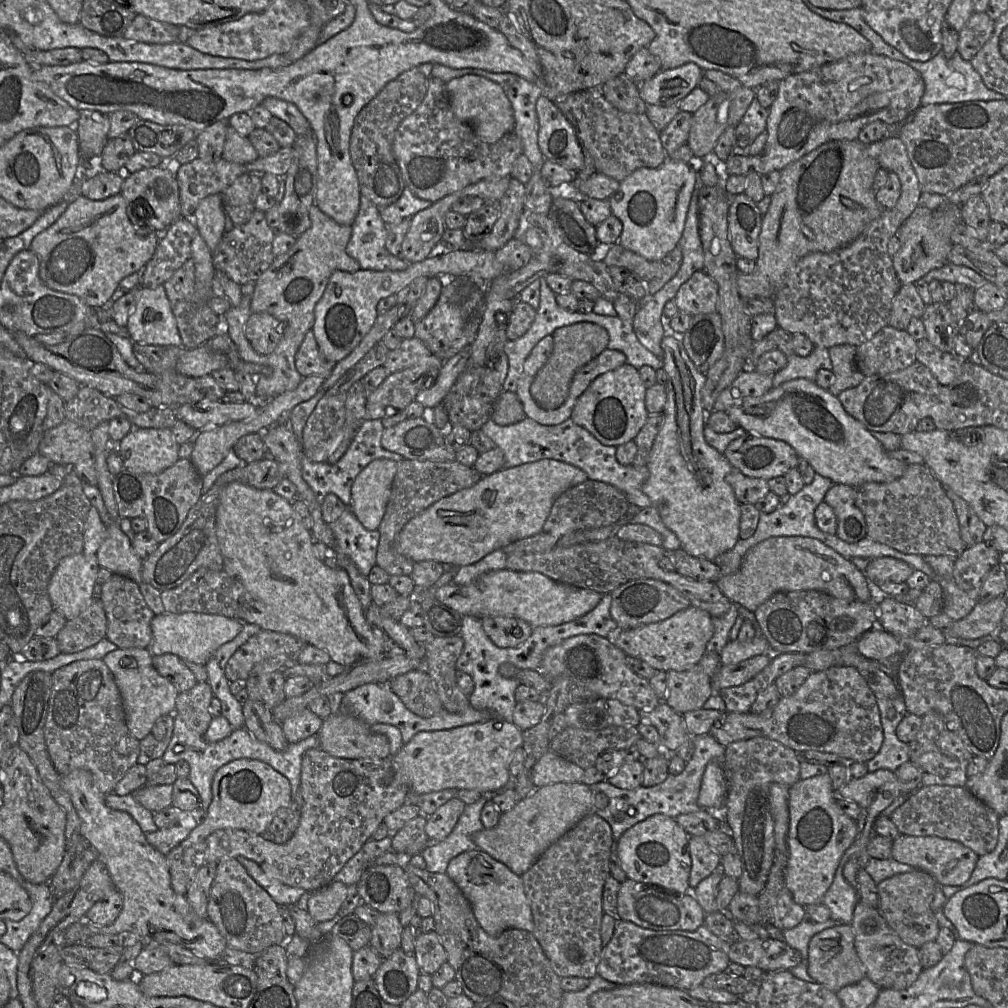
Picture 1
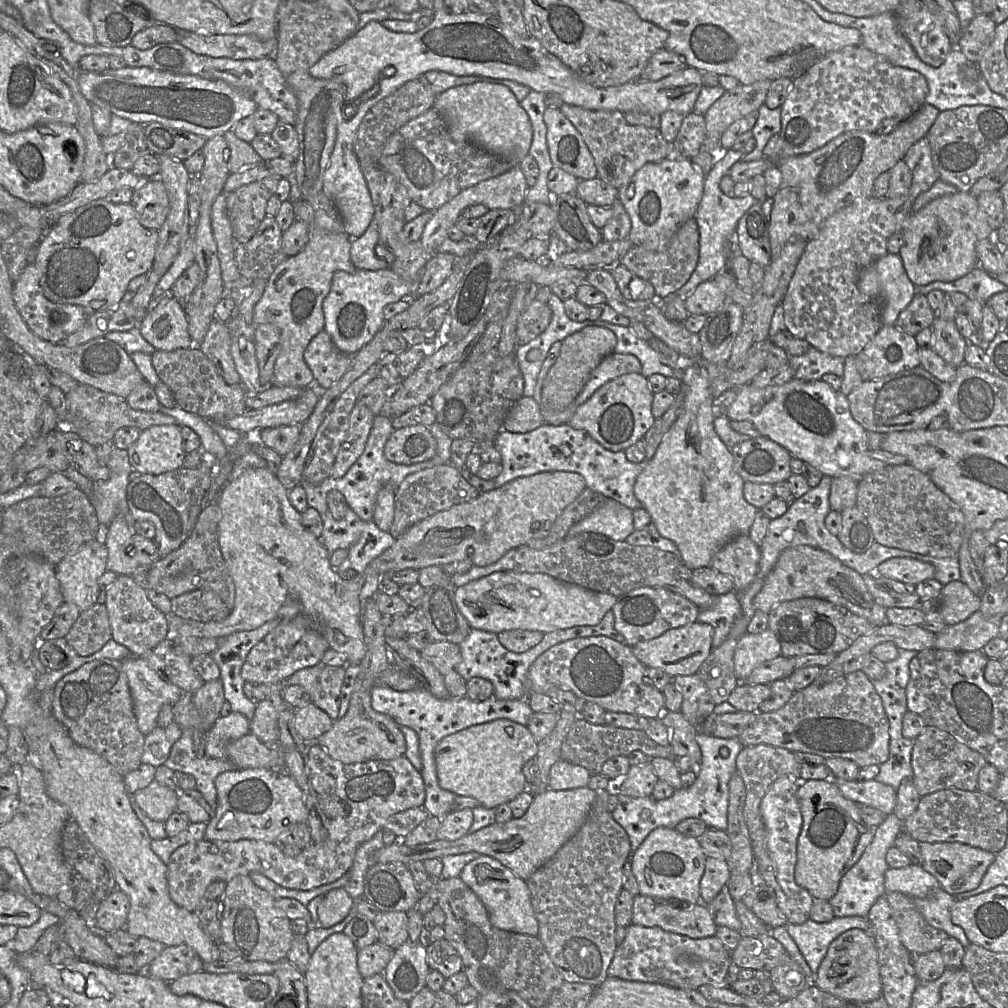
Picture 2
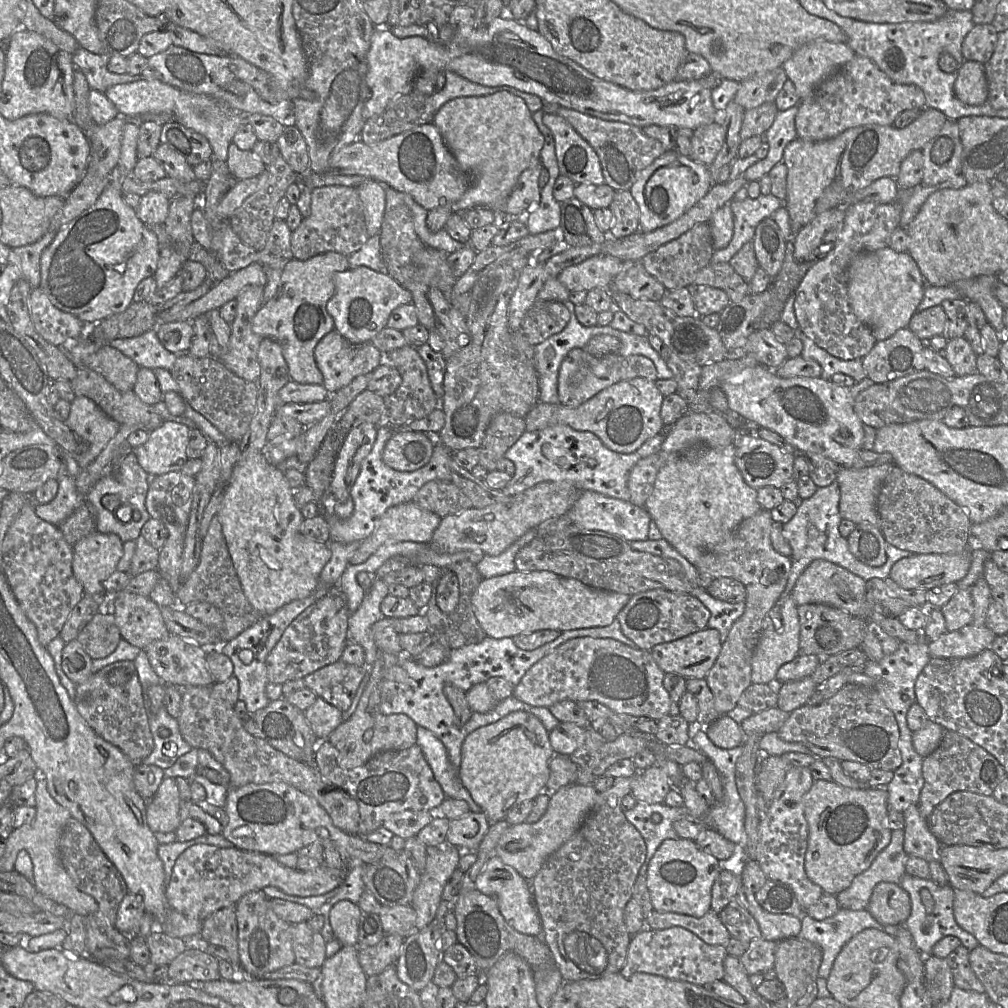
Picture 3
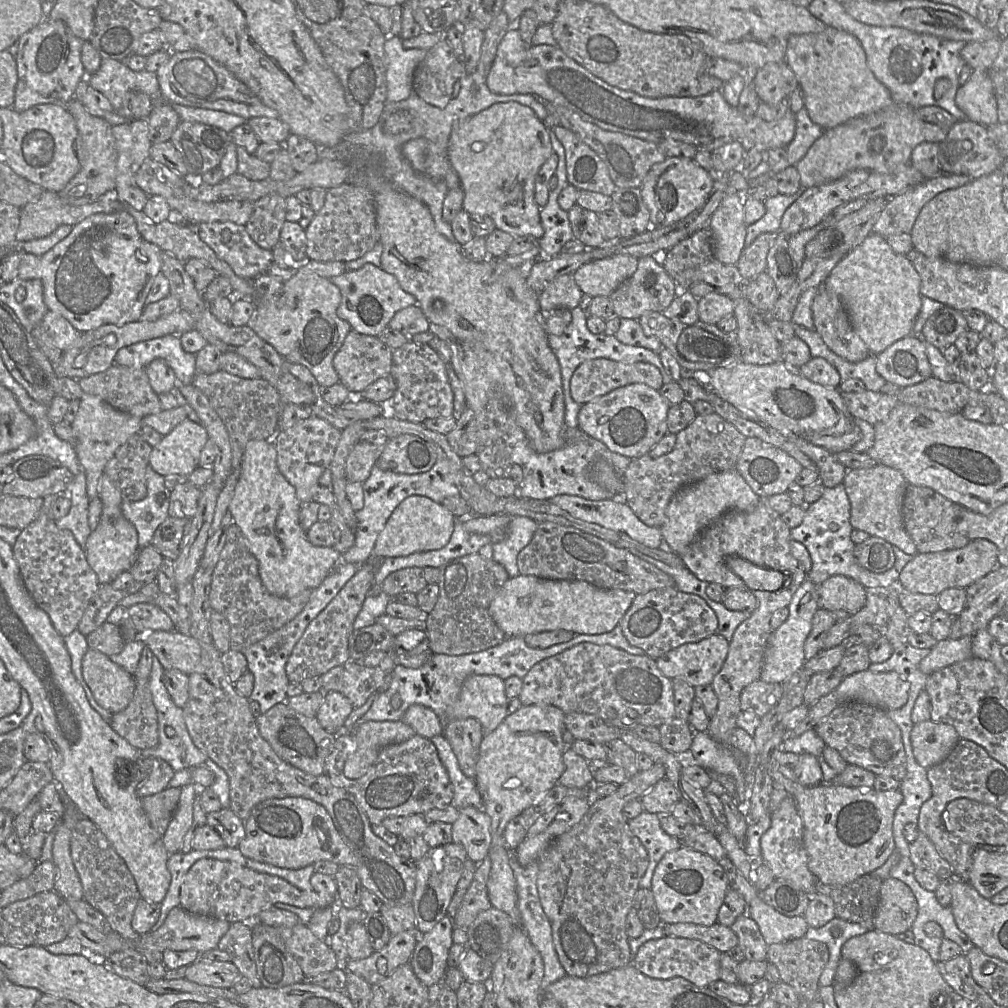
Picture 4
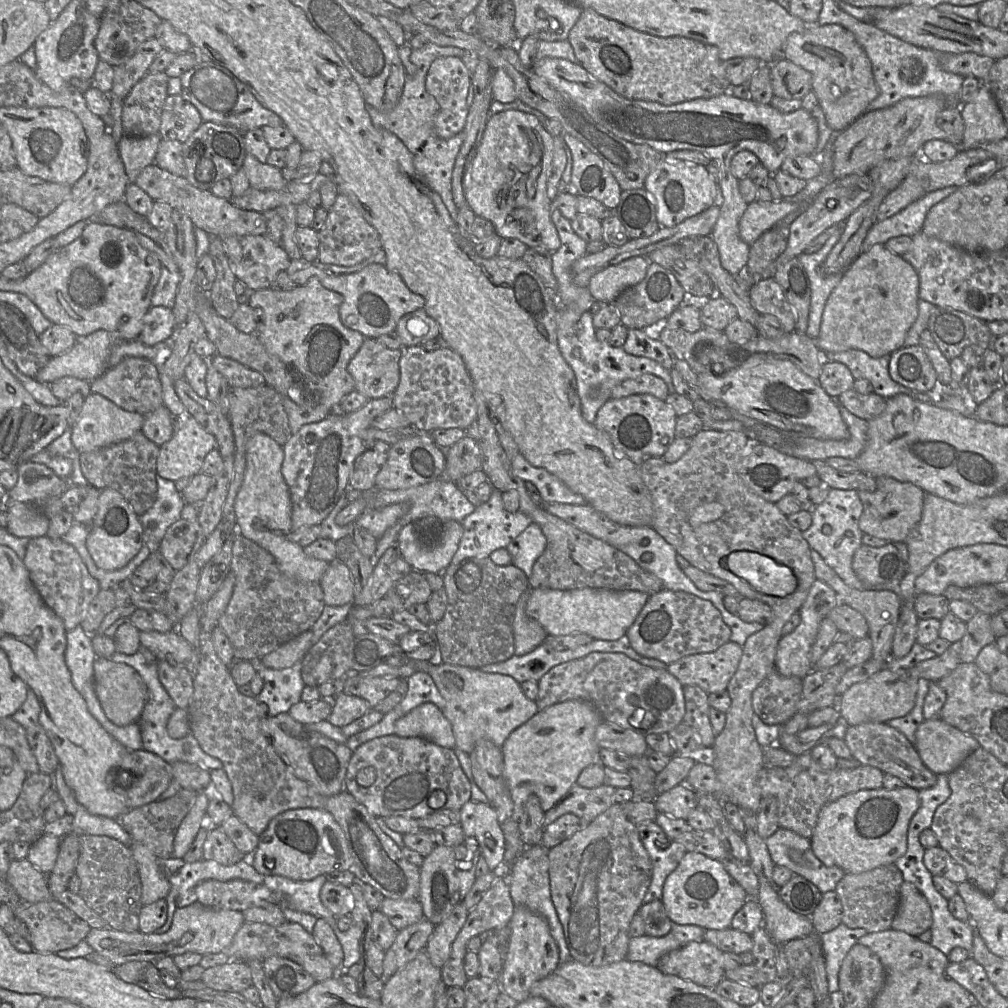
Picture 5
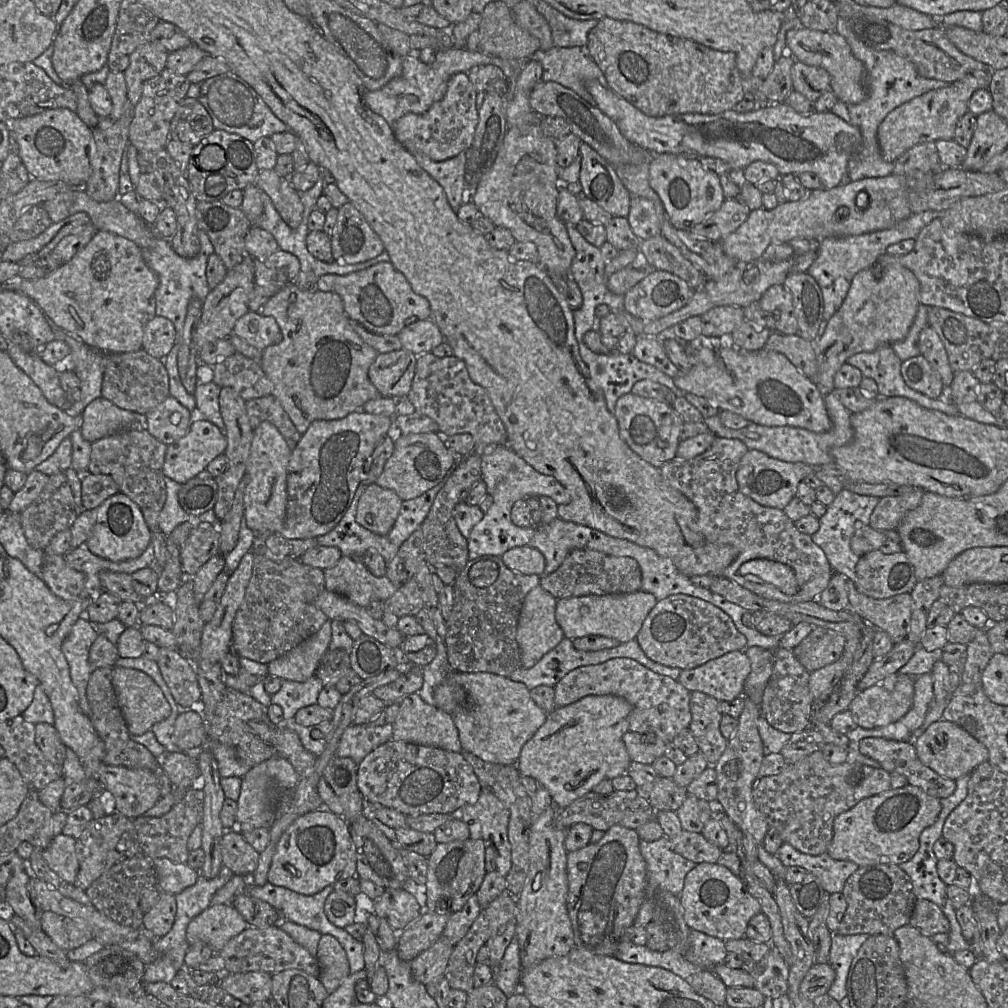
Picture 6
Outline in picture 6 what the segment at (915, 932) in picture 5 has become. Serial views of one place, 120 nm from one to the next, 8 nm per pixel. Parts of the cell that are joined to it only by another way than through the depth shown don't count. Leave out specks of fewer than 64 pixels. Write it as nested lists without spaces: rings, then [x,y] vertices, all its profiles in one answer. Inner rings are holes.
[[[917,899],[909,925],[923,935],[932,937],[938,933],[948,933],[950,923],[937,904],[926,899]]]

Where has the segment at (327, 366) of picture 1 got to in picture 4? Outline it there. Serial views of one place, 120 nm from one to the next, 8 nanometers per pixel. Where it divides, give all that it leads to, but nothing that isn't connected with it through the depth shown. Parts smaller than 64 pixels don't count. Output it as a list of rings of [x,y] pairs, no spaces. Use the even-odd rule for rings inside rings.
[[[351,330],[333,359],[333,366],[339,376],[339,383],[350,393],[362,394],[379,378],[391,374],[393,350],[378,337],[363,335]]]

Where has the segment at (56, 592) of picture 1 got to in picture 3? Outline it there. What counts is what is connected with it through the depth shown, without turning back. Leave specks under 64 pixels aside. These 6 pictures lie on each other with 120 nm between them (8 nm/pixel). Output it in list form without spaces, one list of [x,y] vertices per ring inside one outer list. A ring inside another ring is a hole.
[[[94,531],[73,545],[72,570],[85,594],[105,593],[103,582],[116,571],[123,541],[112,533]]]

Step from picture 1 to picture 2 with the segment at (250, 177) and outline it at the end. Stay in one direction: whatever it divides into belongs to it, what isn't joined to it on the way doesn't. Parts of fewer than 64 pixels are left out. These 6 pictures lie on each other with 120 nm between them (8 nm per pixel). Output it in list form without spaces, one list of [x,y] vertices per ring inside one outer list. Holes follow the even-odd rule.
[[[280,176],[266,177],[243,185],[226,195],[226,209],[234,239],[249,241],[266,217],[268,200],[275,195]]]

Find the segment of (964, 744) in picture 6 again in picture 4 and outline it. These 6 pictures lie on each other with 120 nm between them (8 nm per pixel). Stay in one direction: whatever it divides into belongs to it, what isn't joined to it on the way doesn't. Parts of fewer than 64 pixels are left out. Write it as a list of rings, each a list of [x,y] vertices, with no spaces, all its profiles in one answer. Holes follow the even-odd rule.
[[[932,720],[915,724],[911,732],[914,757],[926,769],[945,760],[959,740],[952,725]]]

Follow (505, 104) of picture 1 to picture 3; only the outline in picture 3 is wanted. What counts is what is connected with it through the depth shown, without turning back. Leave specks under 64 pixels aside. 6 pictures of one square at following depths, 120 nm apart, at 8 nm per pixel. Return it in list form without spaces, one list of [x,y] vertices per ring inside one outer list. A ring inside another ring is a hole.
[[[508,91],[458,97],[435,113],[433,123],[470,182],[461,199],[452,205],[453,212],[485,207],[501,219],[509,218],[503,214],[508,197],[521,173],[540,161],[544,145],[544,137],[525,101]]]

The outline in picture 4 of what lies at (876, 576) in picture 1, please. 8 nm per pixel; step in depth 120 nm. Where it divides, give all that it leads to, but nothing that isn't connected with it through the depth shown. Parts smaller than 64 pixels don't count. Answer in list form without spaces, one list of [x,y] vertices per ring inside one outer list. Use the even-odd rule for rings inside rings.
[[[975,539],[959,549],[940,552],[917,553],[899,575],[898,581],[912,593],[940,594],[948,588],[966,589],[969,585],[986,576],[998,566],[997,546],[986,539]]]

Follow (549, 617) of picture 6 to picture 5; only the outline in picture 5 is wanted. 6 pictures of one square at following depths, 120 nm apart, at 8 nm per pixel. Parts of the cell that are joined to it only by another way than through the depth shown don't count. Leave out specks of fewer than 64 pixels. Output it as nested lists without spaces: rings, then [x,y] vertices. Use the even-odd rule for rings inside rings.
[[[525,595],[519,600],[513,621],[515,654],[522,656],[544,644],[548,633],[535,619],[525,611]]]

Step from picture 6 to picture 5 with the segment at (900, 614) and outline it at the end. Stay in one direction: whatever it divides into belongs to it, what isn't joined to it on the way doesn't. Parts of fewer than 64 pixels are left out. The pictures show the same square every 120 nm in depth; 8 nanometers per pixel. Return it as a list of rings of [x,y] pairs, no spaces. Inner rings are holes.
[[[811,549],[811,559],[814,564],[816,579],[828,584],[834,590],[840,603],[858,611],[866,619],[869,626],[868,637],[872,641],[871,659],[875,659],[878,662],[888,662],[891,657],[893,638],[902,606],[902,601],[897,592],[894,590],[857,590],[853,587],[849,587],[838,574],[826,564],[821,555],[813,549]]]

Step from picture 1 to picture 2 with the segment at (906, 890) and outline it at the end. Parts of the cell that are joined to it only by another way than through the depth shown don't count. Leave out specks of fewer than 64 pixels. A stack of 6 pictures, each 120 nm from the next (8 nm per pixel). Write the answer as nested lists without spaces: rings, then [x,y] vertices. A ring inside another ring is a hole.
[[[887,892],[885,895],[892,908],[900,939],[912,955],[941,949],[949,935],[925,921],[912,897],[901,892]]]

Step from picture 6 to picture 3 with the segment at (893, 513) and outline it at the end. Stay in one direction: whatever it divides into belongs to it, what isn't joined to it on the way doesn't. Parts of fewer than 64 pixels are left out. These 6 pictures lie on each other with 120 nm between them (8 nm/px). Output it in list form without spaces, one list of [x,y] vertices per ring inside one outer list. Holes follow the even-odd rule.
[[[895,464],[863,468],[841,468],[836,482],[840,488],[839,513],[855,524],[871,524],[880,529],[876,499],[880,487]]]

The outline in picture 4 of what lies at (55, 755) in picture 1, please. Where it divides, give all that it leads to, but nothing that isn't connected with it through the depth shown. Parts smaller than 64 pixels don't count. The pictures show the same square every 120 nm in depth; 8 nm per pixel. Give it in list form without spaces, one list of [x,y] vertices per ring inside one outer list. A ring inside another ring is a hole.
[[[144,647],[133,679],[135,691],[128,706],[112,714],[110,727],[137,749],[152,748],[158,743],[157,713],[152,703],[148,680],[153,653]]]

